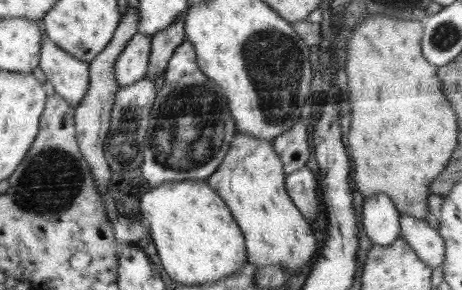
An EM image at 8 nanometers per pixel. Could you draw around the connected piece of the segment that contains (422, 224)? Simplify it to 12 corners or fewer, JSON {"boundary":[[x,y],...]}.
{"boundary":[[400,215],[401,236],[422,261],[442,266],[444,240],[425,219]]}

